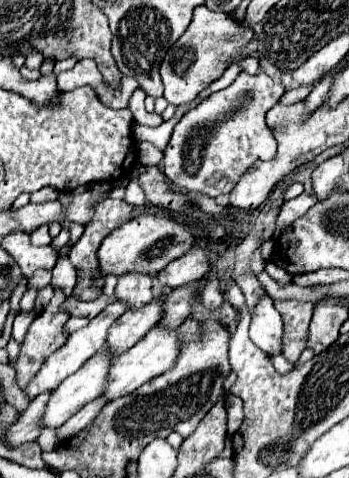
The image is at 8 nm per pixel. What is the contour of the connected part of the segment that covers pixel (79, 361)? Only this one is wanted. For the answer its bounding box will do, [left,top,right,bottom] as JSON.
[24,300,126,400]

